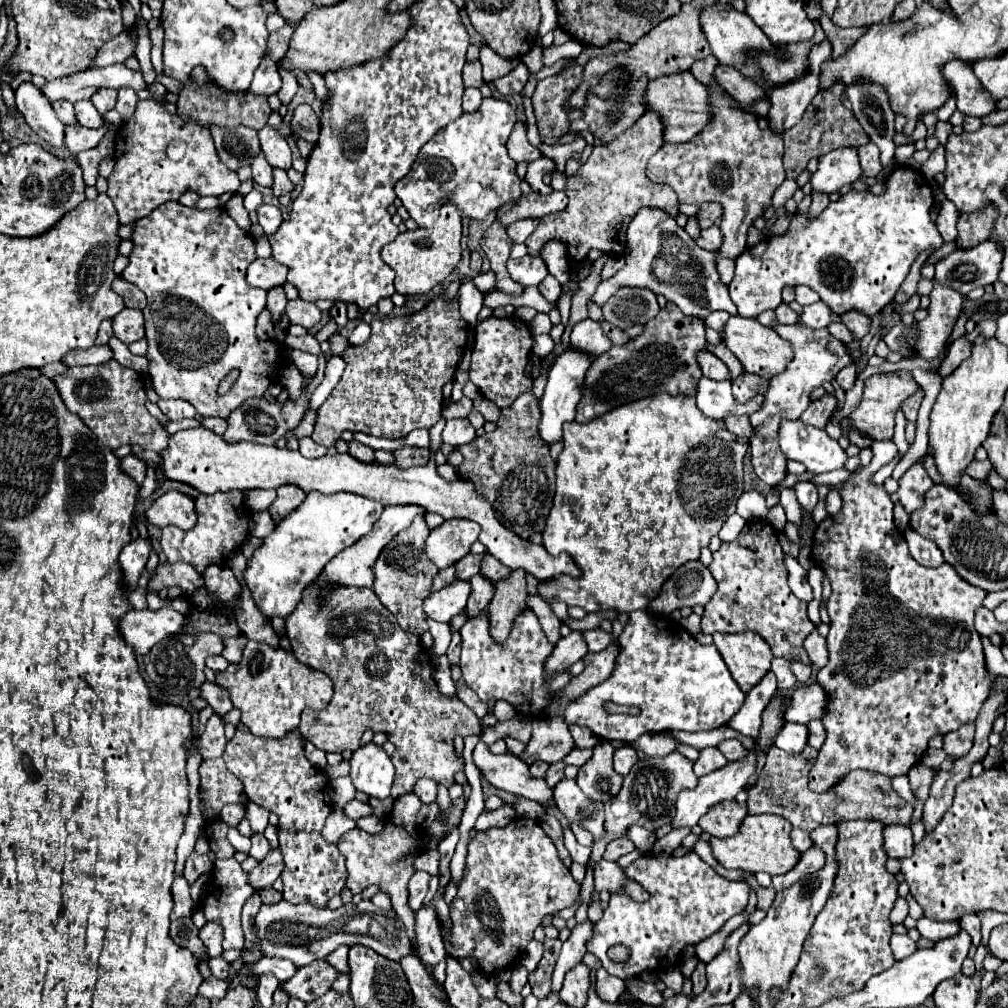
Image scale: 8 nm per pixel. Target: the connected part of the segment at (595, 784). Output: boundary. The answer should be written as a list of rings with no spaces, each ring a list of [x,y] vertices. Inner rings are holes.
[[[600,742],[594,746],[592,758],[580,766],[576,782],[582,792],[598,802],[612,800],[622,788],[622,776],[612,766],[614,746],[610,742]]]

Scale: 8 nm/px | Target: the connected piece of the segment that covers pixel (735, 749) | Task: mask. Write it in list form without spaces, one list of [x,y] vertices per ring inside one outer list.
[[[736,738],[722,740],[722,744],[718,744],[718,750],[722,750],[728,756],[728,760],[736,760],[736,758],[742,758],[742,754],[746,754],[746,748]]]

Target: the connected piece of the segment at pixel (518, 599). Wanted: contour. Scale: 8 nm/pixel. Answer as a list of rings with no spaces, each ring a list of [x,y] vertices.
[[[514,570],[506,580],[500,580],[494,590],[494,598],[488,606],[490,634],[502,642],[512,628],[514,616],[526,608],[526,580],[524,570]]]

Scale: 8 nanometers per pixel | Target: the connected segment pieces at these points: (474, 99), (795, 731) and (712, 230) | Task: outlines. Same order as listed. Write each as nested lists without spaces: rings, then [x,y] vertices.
[[[466,88],[464,90],[464,112],[476,112],[482,102],[478,88]]]
[[[788,722],[786,728],[782,728],[782,734],[778,734],[778,740],[774,742],[778,748],[782,748],[788,754],[798,754],[808,742],[808,728],[806,724]]]
[[[710,226],[710,228],[702,230],[702,236],[698,238],[698,246],[706,248],[706,250],[712,250],[712,252],[720,250],[722,242],[724,242],[724,236],[722,236],[718,226]]]

